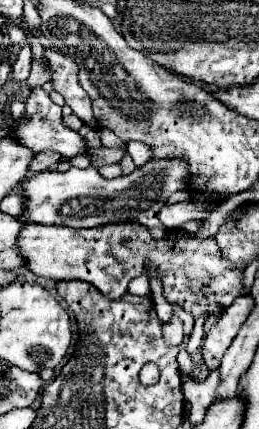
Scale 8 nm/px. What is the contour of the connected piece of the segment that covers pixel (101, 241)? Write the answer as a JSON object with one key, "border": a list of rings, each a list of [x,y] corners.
{"border":[[[29,222],[21,236],[17,238],[17,246],[21,256],[25,258],[31,272],[51,280],[83,280],[93,284],[105,298],[119,300],[127,294],[127,286],[133,278],[147,274],[149,278],[157,278],[163,284],[163,296],[171,306],[181,306],[193,318],[219,318],[235,298],[241,296],[243,290],[243,268],[235,266],[231,260],[221,256],[221,248],[215,238],[195,238],[185,230],[167,230],[165,238],[155,240],[139,222],[123,222],[123,224],[105,224],[95,228],[69,228],[69,226],[43,226]]]}

